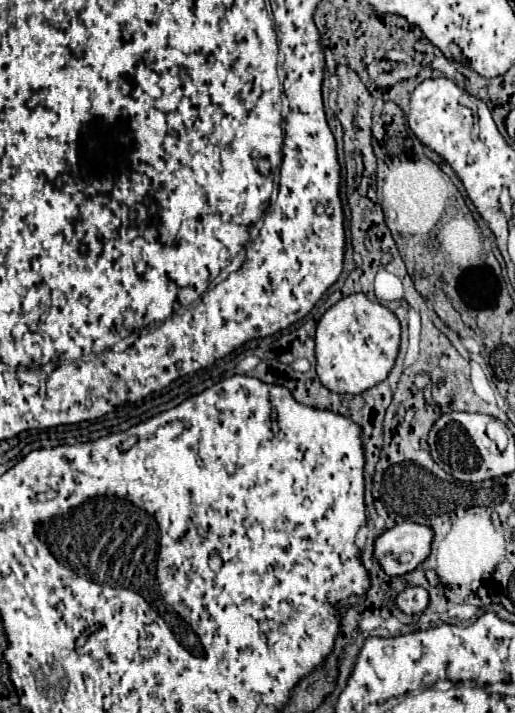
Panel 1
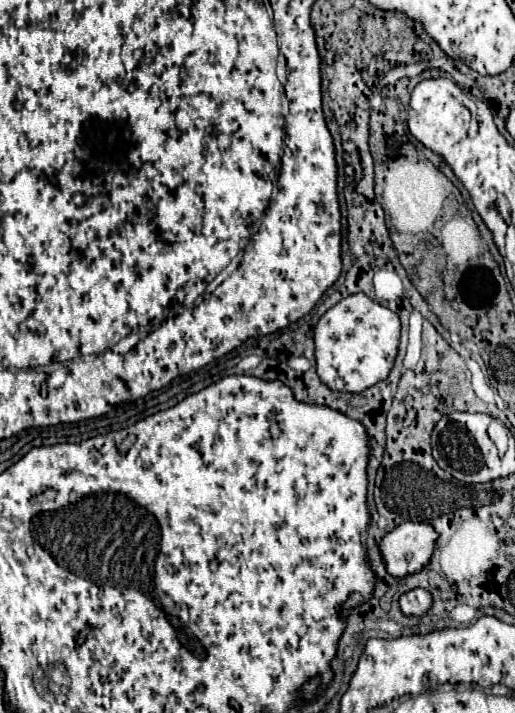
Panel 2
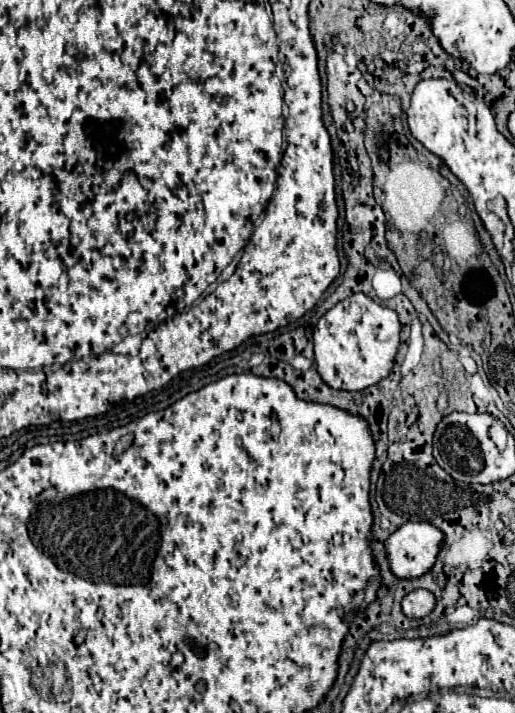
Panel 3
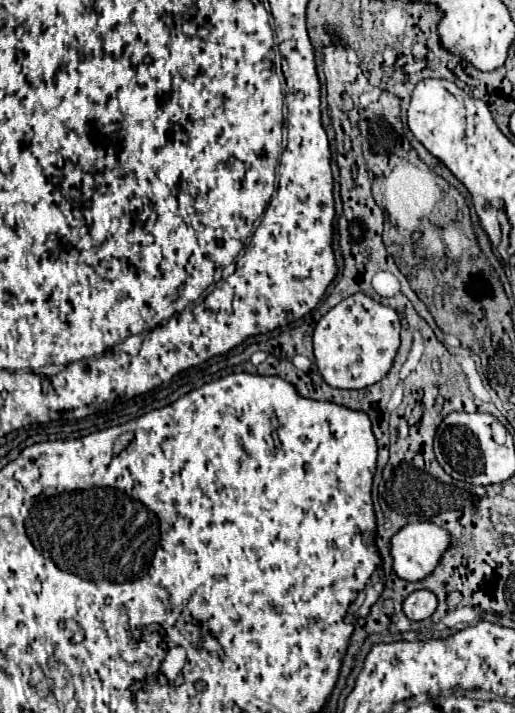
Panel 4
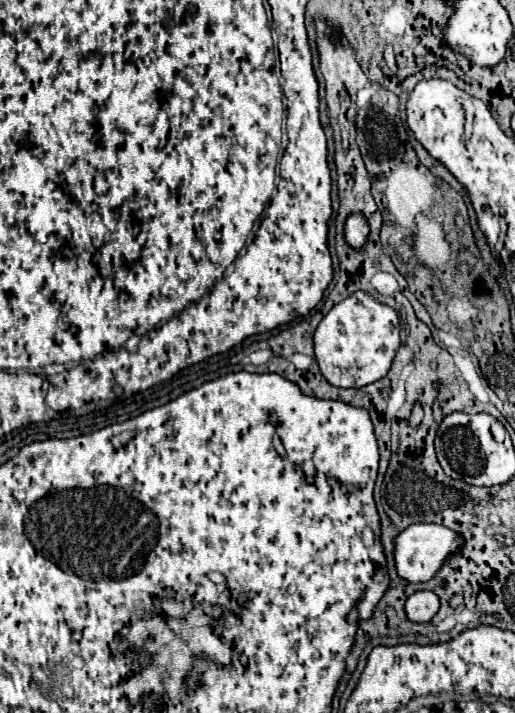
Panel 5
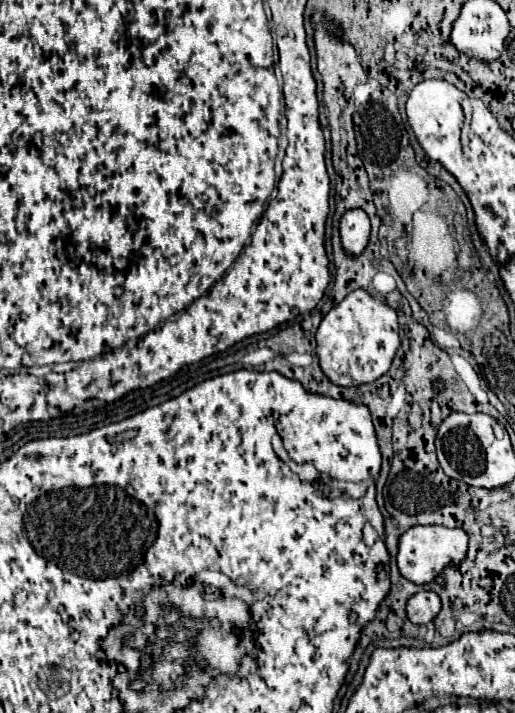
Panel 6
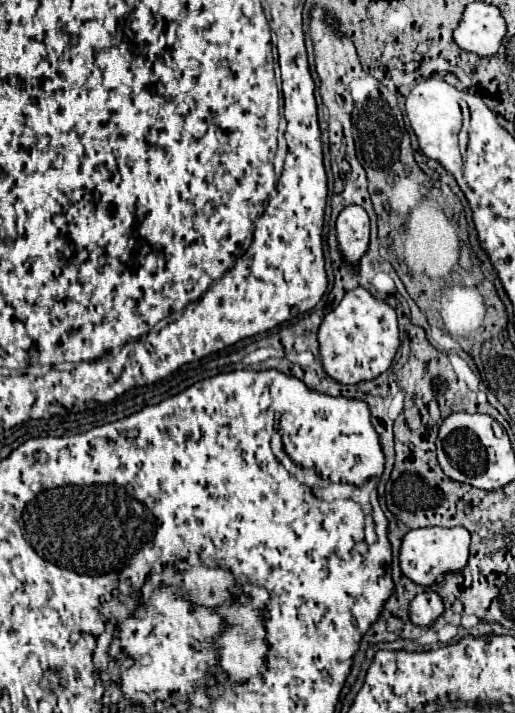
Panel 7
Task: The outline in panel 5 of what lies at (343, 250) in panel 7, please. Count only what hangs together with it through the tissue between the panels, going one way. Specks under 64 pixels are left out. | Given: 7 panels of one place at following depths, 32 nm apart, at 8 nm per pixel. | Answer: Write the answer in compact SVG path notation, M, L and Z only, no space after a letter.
M352 212L346 216L344 240L350 248L354 248L354 250L364 248L364 244L368 240L368 232L370 232L370 226L368 226L368 220L362 212Z

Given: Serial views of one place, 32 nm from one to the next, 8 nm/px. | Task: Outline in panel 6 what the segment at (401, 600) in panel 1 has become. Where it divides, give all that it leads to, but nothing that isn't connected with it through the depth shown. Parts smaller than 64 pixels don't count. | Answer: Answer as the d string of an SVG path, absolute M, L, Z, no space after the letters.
M424 590L412 596L412 600L408 600L408 606L406 606L406 612L412 624L430 624L440 614L440 610L442 610L440 596L430 590Z

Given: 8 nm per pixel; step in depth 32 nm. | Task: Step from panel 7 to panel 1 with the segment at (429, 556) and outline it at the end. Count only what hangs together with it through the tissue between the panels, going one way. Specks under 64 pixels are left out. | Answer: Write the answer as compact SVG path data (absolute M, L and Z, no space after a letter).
M400 522L376 540L374 554L388 576L404 576L430 556L432 540L434 532L430 526Z

